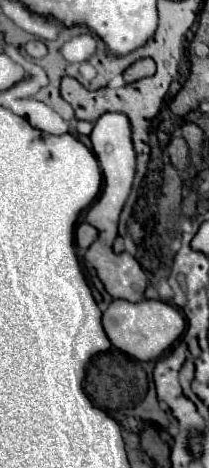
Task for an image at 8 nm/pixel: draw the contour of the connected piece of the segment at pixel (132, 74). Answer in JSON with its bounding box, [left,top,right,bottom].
[123,58,155,84]

